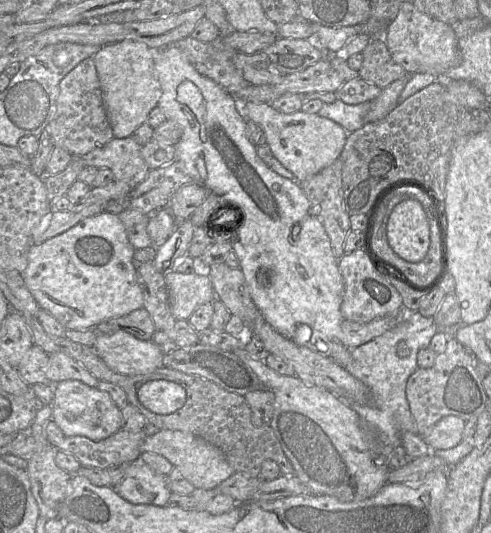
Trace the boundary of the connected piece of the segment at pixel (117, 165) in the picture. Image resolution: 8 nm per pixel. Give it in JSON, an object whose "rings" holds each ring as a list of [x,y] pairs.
{"rings":[[[133,136],[113,138],[104,146],[96,148],[85,155],[74,156],[74,158],[79,157],[85,163],[85,166],[94,166],[98,169],[108,168],[114,173],[115,180],[123,181],[135,188],[145,179],[150,171],[142,158],[141,149],[142,146],[136,142]]]}

